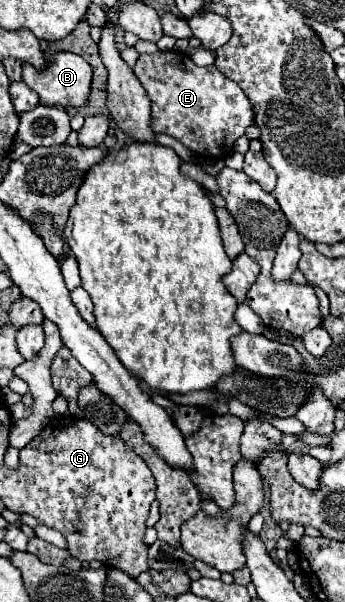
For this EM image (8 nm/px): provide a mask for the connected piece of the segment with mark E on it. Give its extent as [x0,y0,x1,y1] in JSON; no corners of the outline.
[135,54,253,158]

